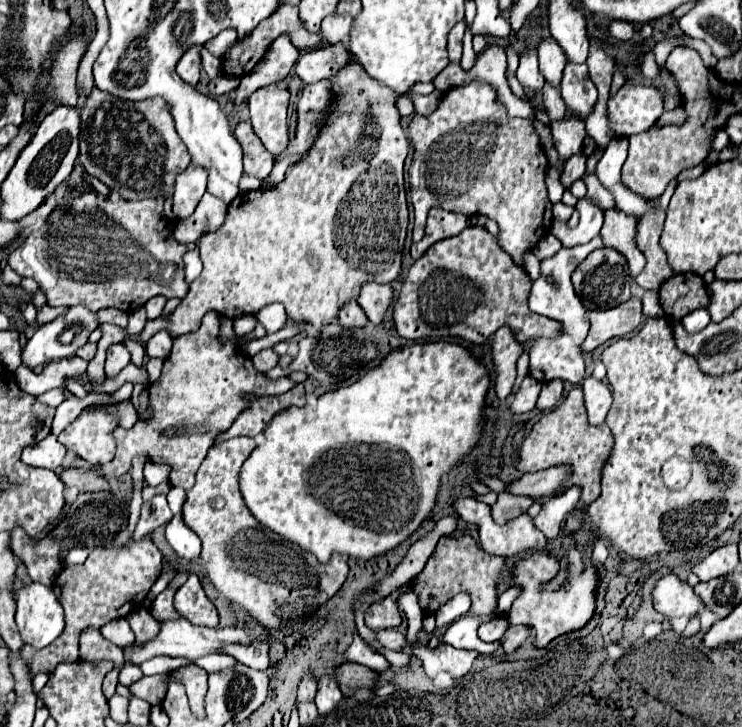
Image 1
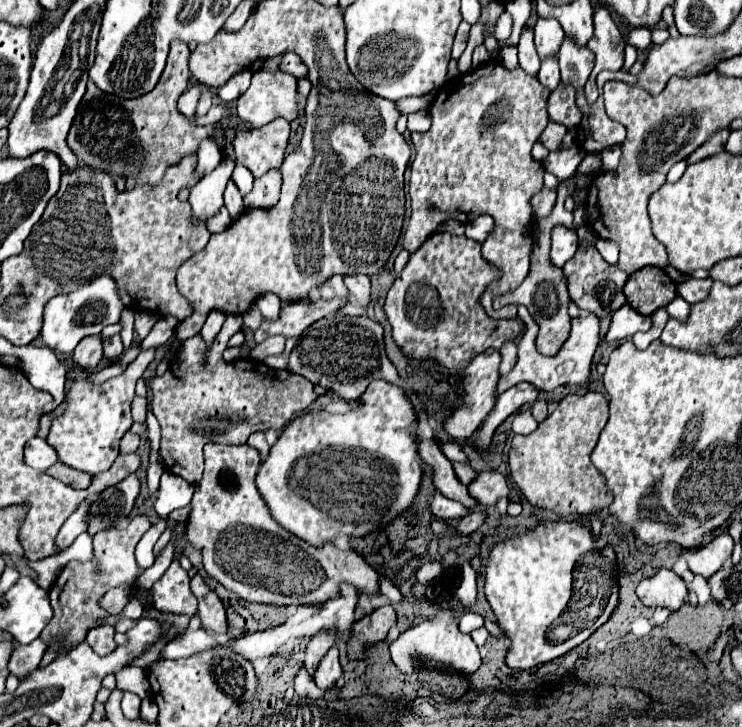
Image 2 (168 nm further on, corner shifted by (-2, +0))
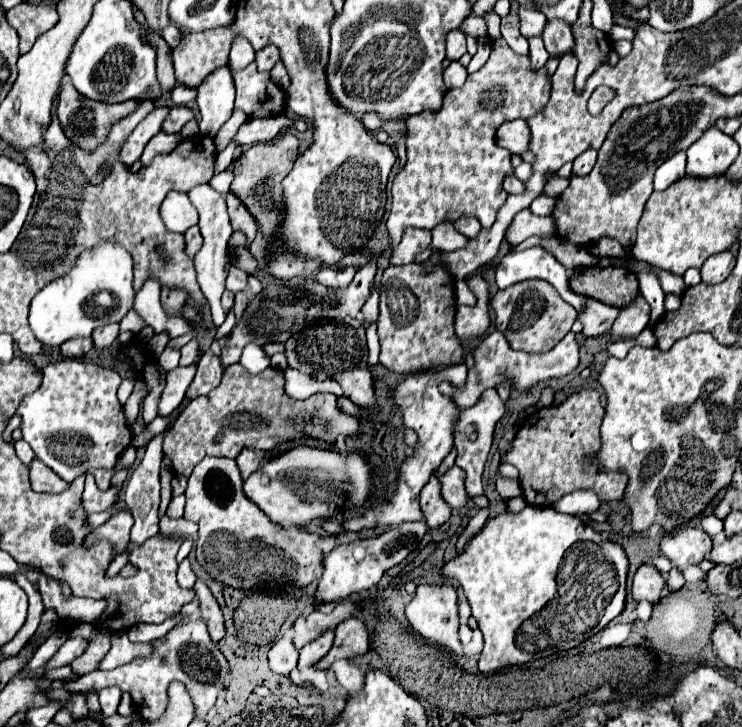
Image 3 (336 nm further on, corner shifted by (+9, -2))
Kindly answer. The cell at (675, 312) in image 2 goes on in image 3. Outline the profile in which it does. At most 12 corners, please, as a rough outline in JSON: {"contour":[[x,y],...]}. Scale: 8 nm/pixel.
{"contour":[[639,270],[639,294],[651,306],[651,326],[665,314],[659,276]]}

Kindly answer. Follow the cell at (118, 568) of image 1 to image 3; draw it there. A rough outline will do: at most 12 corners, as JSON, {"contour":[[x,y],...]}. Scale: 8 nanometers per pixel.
{"contour":[[129,510],[113,514],[87,538],[109,540],[117,552],[129,544],[133,516]]}

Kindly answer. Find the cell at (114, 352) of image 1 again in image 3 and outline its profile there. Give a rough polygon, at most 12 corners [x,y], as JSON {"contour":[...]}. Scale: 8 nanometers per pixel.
{"contour":[[119,324],[95,328],[91,338],[97,350],[111,348],[119,336]]}

